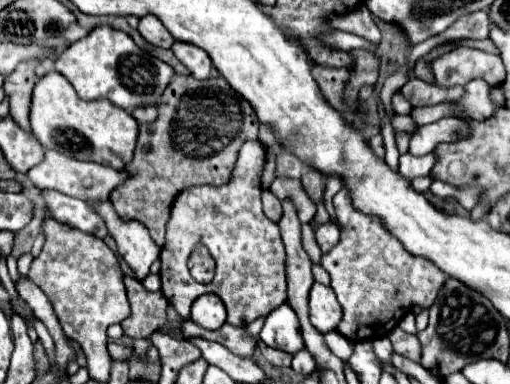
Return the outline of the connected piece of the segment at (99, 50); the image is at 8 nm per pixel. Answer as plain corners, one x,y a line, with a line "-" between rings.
96,26
88,36
72,42
56,58
54,68
68,78
82,100
106,98
126,112
158,104
158,98
162,98
166,86
176,74
172,66
140,50
126,32
110,26

